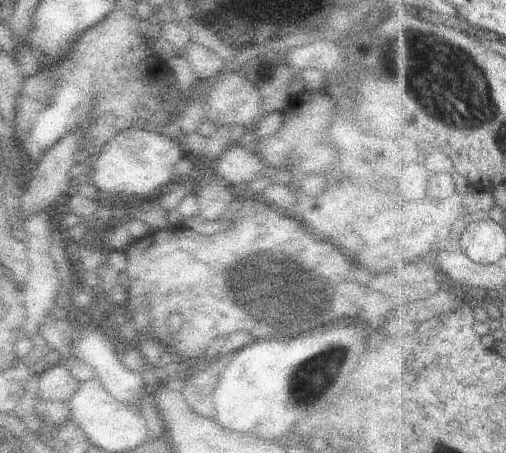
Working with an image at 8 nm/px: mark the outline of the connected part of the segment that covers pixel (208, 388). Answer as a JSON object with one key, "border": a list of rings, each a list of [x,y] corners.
{"border":[[[230,351],[226,353],[222,359],[218,359],[216,363],[212,363],[210,367],[206,367],[204,371],[192,375],[184,389],[182,389],[181,394],[184,395],[186,403],[200,415],[206,415],[206,417],[214,417],[214,405],[213,403],[213,391],[214,387],[218,383],[218,377],[224,367],[230,363],[230,359],[234,359],[236,351]]]}

